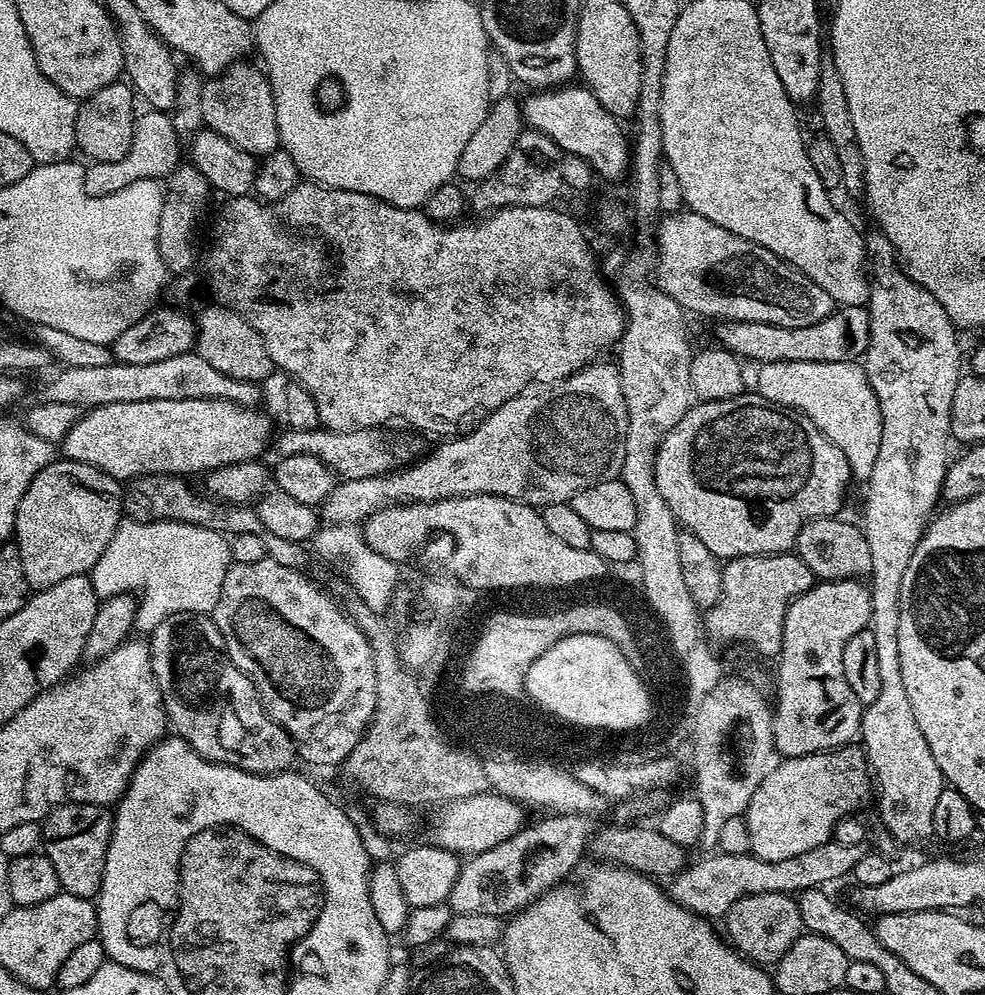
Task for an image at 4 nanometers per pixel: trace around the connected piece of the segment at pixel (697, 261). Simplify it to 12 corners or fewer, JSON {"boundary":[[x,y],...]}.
{"boundary":[[691,210],[656,225],[685,313],[804,327],[834,301],[758,242]]}

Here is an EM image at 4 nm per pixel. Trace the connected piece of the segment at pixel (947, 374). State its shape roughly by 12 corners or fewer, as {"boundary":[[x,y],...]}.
{"boundary":[[879,230],[862,367],[882,686],[858,736],[898,844],[933,835],[946,786],[898,659],[906,566],[950,463],[956,325]]}

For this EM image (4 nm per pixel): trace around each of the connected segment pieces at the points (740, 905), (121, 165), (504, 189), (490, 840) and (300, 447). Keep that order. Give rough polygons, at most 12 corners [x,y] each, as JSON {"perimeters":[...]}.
{"perimeters":[[[782,893],[739,898],[723,915],[732,947],[775,966],[805,931]],[[163,109],[137,115],[121,162],[89,163],[84,189],[109,196],[163,181],[182,142]],[[521,131],[470,206],[486,214],[551,205],[563,182],[560,148]],[[494,792],[435,809],[431,843],[461,858],[525,827],[525,805]],[[288,428],[280,456],[313,456],[340,480],[385,476],[403,446],[380,428]]]}

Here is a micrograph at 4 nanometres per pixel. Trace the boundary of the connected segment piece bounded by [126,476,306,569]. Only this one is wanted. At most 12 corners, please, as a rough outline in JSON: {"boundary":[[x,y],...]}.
{"boundary":[[137,476],[126,508],[225,538],[260,535],[263,555],[299,569],[304,544],[262,531],[255,507],[192,492],[182,476]]}

